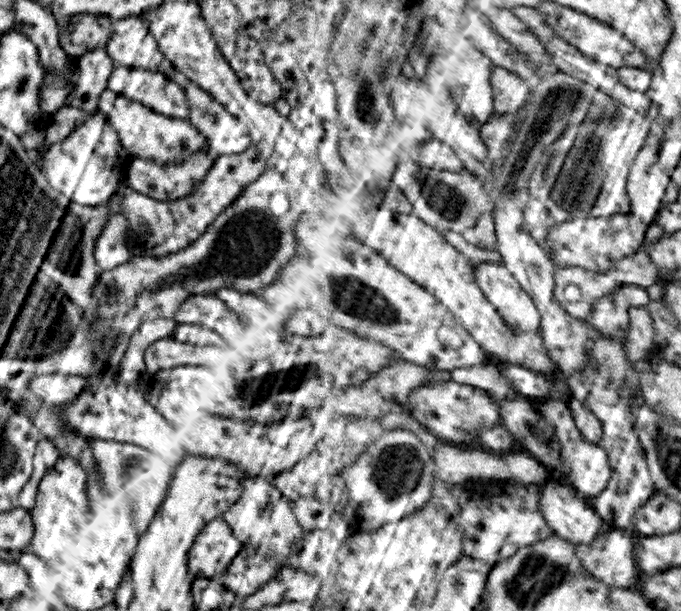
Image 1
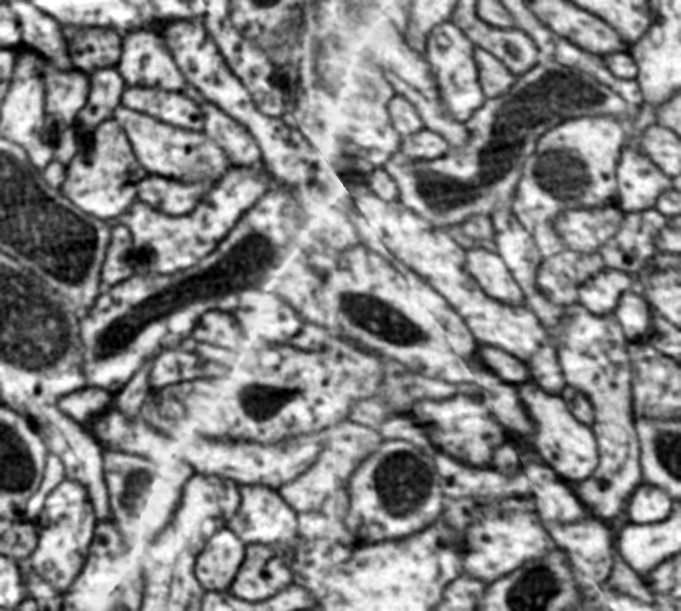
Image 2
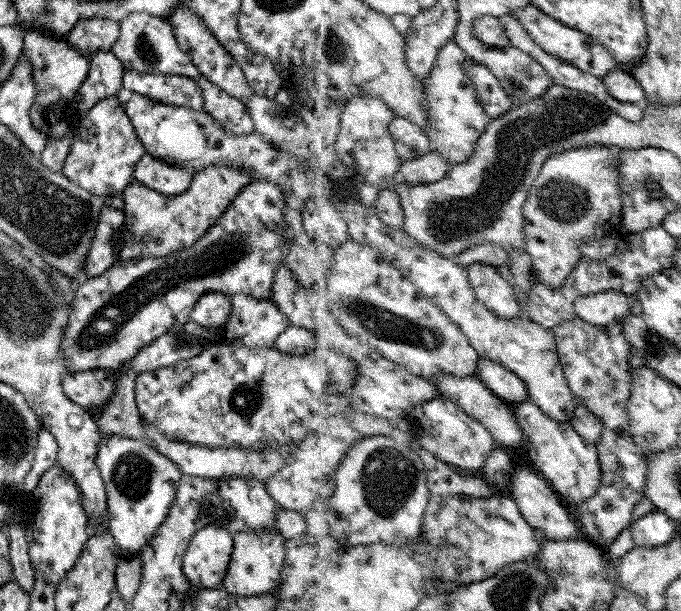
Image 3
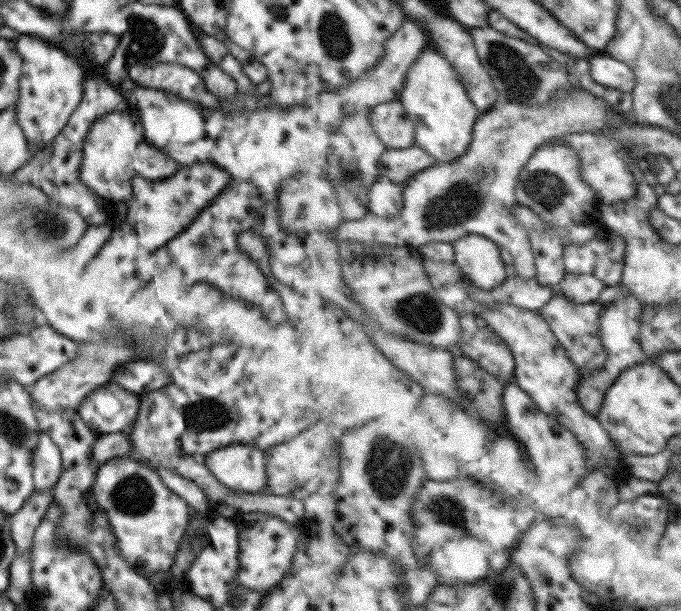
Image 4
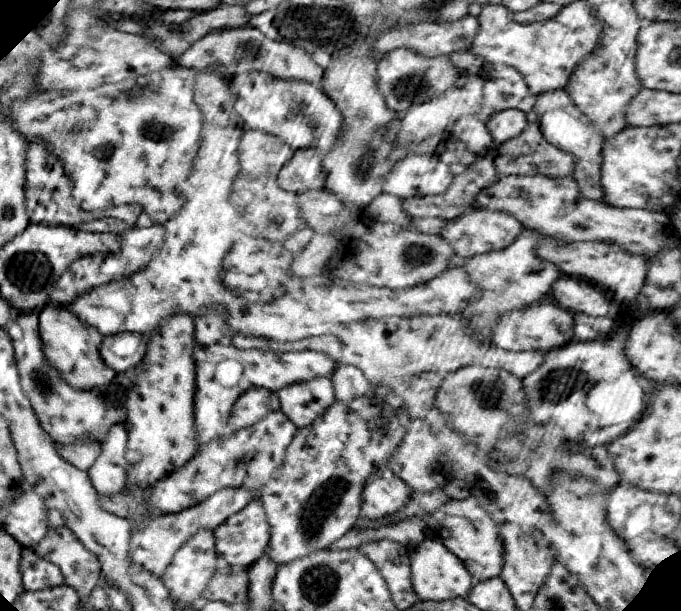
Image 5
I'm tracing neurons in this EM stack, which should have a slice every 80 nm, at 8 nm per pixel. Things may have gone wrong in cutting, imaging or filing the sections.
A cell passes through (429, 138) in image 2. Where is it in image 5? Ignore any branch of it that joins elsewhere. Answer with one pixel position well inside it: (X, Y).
(306, 170)

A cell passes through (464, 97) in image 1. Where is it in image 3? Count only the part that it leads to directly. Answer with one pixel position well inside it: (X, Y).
(458, 119)

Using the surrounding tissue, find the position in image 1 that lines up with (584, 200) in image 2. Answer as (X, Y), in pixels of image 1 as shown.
(594, 213)

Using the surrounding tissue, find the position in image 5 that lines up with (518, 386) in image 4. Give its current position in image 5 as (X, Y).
(538, 239)

